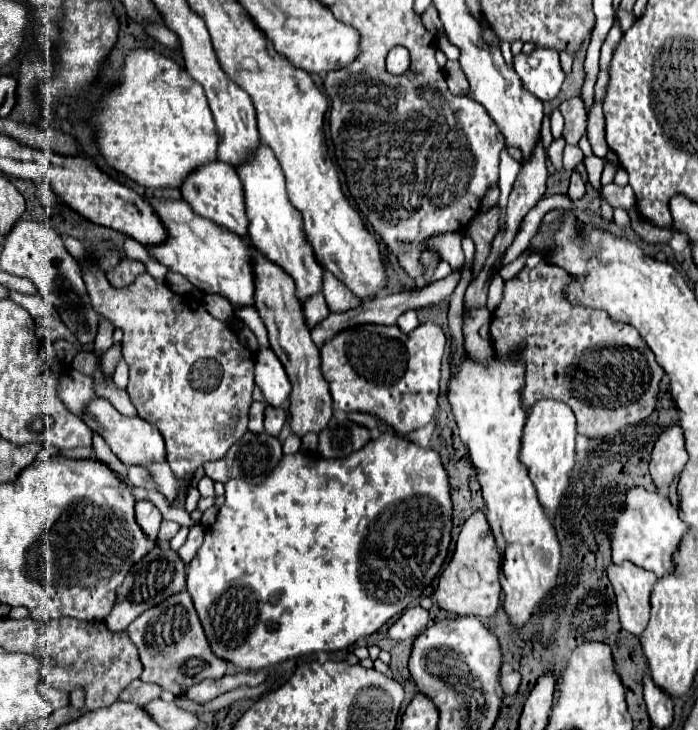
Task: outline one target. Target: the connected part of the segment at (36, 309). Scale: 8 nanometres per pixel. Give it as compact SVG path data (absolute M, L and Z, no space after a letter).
M11 291L9 293L9 299L13 303L17 303L19 307L27 309L27 313L37 319L37 317L45 317L45 315L57 315L55 309L51 305L47 305L39 295L25 295L25 293L19 293L19 291Z

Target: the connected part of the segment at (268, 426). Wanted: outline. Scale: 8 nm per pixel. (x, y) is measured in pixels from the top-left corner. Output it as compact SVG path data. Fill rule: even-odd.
M265 407L265 433L279 435L283 431L283 425L287 421L287 413L281 407Z

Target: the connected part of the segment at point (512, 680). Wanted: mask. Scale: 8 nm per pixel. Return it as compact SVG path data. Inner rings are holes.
M515 671L503 673L501 675L501 689L505 695L515 695L519 689L519 673L515 673Z

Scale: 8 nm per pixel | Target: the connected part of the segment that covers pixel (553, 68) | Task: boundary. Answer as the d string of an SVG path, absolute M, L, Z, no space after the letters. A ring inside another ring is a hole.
M537 47L529 55L515 55L513 67L523 79L525 89L531 91L539 101L551 101L559 93L565 79L559 65L559 53L549 47Z

